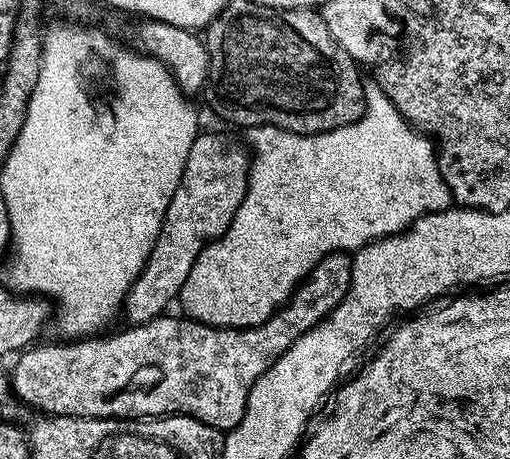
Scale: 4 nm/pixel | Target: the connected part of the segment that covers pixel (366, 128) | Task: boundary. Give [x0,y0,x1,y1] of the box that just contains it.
[177,84,452,330]

